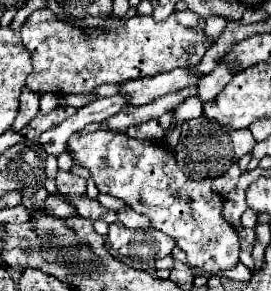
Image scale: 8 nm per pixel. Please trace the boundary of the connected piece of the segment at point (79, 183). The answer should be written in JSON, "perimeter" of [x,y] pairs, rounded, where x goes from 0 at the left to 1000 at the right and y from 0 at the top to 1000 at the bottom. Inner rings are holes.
{"perimeter":[[[214,584],[199,625],[214,639],[214,660],[229,660],[229,667],[317,667],[317,619],[266,591]]]}

